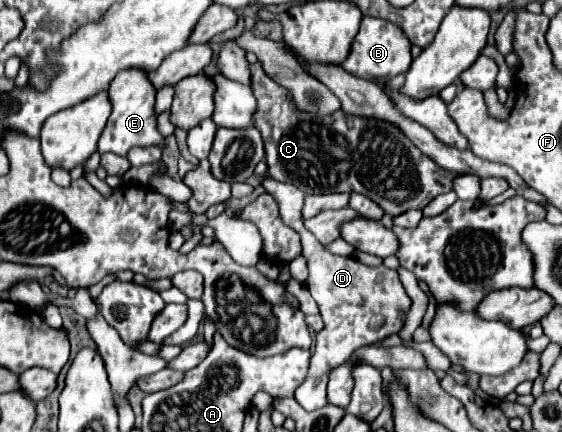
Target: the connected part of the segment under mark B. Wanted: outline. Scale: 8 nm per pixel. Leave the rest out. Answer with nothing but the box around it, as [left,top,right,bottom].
[342,17,410,81]

